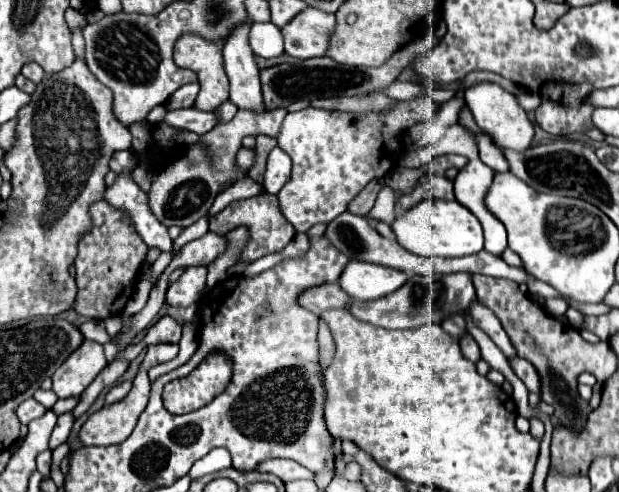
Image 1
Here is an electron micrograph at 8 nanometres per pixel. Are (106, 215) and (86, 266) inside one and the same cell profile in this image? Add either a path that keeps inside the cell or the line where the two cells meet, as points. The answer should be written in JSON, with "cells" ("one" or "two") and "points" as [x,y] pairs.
{"cells":"one","points":[[109,234]]}

